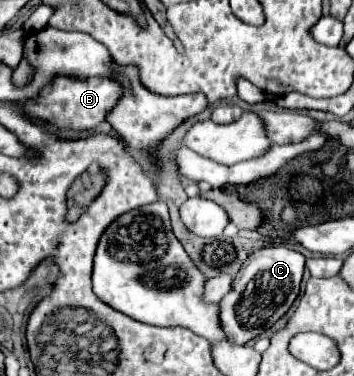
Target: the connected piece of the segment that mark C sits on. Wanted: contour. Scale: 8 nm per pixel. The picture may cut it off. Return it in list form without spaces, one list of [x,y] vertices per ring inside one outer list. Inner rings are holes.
[[[265,247],[247,257],[247,261],[243,263],[243,267],[239,269],[239,273],[235,275],[235,279],[231,283],[231,291],[219,303],[219,325],[221,325],[221,329],[225,329],[229,343],[245,345],[247,341],[255,339],[263,331],[271,329],[271,325],[289,311],[289,307],[293,305],[293,301],[299,295],[303,267],[305,267],[305,257],[291,247]]]

